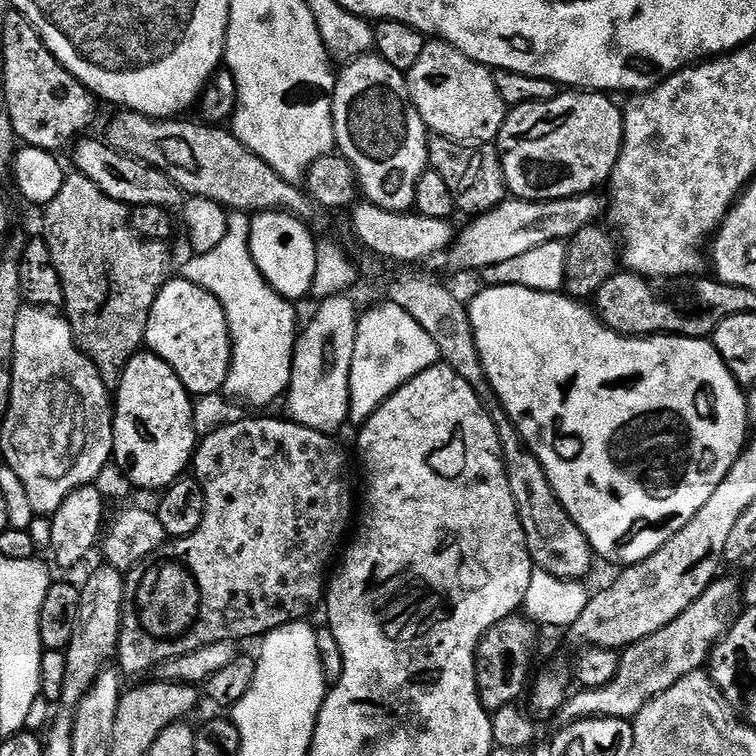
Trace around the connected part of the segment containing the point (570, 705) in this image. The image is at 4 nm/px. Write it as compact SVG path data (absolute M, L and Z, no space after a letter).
M723 578L713 580L711 586L677 620L670 622L652 636L631 645L623 653L618 674L609 684L603 684L601 688L584 688L579 690L580 692L574 693L573 696L571 693L560 707L559 719L564 719L565 725L572 724L575 720L592 720L595 716L613 716L619 720L631 721L658 694L670 690L670 686L674 686L682 678L686 678L686 674L701 671L705 667L704 663L707 662L708 655L712 652L712 647L715 644L717 647L723 641L729 630L732 629L732 625L736 623L736 618L741 611L741 581L739 579L737 581L723 580Z

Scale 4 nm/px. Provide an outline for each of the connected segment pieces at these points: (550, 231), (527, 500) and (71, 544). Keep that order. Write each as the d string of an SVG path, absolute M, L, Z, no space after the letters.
M600 194L571 196L561 200L506 198L497 208L469 219L469 224L461 232L459 229L446 253L446 259L460 272L468 272L471 268L483 270L510 262L510 258L530 254L530 250L538 250L538 246L546 246L555 240L567 242L583 228L593 227L599 221L596 219L605 215L605 197L603 200L596 195Z
M507 418L496 420L496 429L500 431L500 442L504 446L504 459L508 466L508 481L520 511L520 521L528 539L533 565L539 571L548 572L559 580L583 581L583 576L591 570L592 560L594 561L592 547L588 545L588 539L584 537L580 527L560 505L560 499L548 481L540 459L528 449L521 433L512 428L515 428L513 421Z
M109 464L96 480L95 485L79 488L67 496L66 502L51 519L50 546L57 564L62 568L76 567L99 541L104 528L104 496L122 498L132 492L128 477L115 464Z

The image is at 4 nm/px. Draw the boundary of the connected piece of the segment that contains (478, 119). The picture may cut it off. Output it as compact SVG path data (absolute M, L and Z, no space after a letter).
M432 38L406 75L414 106L437 137L457 142L492 142L499 137L506 105L488 65L470 59L445 40Z

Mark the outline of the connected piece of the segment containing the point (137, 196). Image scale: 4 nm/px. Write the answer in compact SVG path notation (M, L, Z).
M81 139L75 145L75 171L81 176L90 178L90 182L94 182L94 186L98 186L98 190L102 190L102 194L127 206L149 204L165 210L173 210L172 208L179 206L180 199L182 199L180 188L173 180L166 178L166 174L137 160L135 156L125 156L124 153L113 148L111 143L105 142L103 139L101 139L102 141L88 139Z

